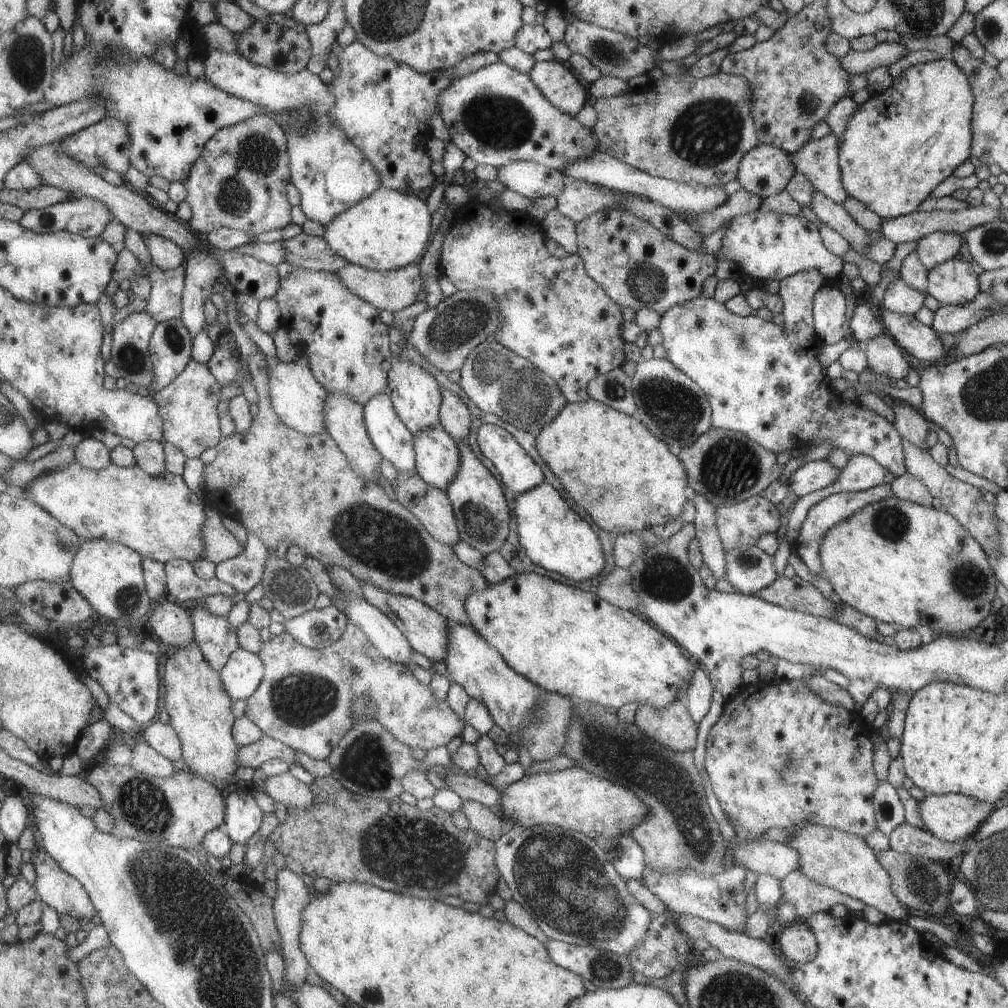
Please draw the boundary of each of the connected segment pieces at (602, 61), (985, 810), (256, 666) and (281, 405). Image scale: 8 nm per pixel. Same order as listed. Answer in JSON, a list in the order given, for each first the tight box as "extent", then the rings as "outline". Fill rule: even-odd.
[{"extent":[562,20,659,81],"outline":[[[573,20],[567,24],[562,41],[569,47],[571,53],[583,55],[602,76],[615,77],[622,81],[645,74],[659,64],[658,50],[651,50],[637,42],[637,39],[625,36],[623,33],[604,29],[597,25]]]},{"extent":[917,793,1005,842],"outline":[[[945,793],[944,795],[926,794],[921,800],[917,801],[919,816],[924,828],[940,841],[953,842],[965,840],[970,837],[975,829],[989,816],[993,809],[1005,805],[1003,800],[996,801],[993,805],[976,801],[974,798],[955,793]]]},{"extent":[221,647,266,701],"outline":[[[239,647],[221,671],[226,691],[234,701],[247,700],[258,691],[266,665],[257,653]]]},{"extent":[268,353,326,436],"outline":[[[303,353],[294,361],[283,362],[278,356],[268,358],[270,395],[273,408],[280,419],[297,432],[311,436],[326,430],[325,411],[326,389],[312,372],[308,356]]]}]

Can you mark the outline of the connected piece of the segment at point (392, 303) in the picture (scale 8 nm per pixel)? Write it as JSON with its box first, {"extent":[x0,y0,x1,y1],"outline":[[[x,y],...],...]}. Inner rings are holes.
{"extent":[337,262,422,313],"outline":[[[419,262],[388,271],[372,271],[359,265],[346,263],[338,270],[337,276],[351,292],[355,293],[355,296],[368,302],[378,311],[388,310],[391,313],[413,304],[417,292],[422,288]]]}

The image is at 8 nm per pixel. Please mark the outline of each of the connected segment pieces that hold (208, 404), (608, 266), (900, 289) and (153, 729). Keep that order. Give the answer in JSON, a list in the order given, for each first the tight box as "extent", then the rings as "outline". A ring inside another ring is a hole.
[{"extent":[152,359,223,459],"outline":[[[191,359],[186,371],[182,372],[174,383],[152,397],[159,403],[164,420],[163,442],[177,445],[189,459],[201,456],[209,448],[216,448],[223,440],[222,422],[218,411],[222,401],[221,385],[208,364]]]},{"extent":[574,209,716,315],"outline":[[[603,209],[574,223],[577,254],[590,276],[617,306],[629,306],[633,312],[649,309],[662,315],[671,305],[701,294],[703,281],[716,271],[716,257],[695,252],[663,236],[651,223],[625,210]]]},{"extent":[880,276,926,315],"outline":[[[901,276],[892,280],[880,294],[881,306],[897,314],[912,315],[924,305],[926,297],[920,290],[911,288]]]},{"extent":[142,720,184,761],"outline":[[[157,720],[144,727],[142,732],[143,739],[167,758],[172,761],[184,758],[182,740],[171,722],[163,724],[163,722]]]}]

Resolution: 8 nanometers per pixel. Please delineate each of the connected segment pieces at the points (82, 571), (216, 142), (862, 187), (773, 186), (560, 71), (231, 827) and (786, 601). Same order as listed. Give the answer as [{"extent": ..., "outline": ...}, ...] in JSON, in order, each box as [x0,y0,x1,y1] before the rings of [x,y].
[{"extent":[71,539,154,630],"outline":[[[93,539],[84,541],[79,549],[71,571],[71,582],[80,593],[92,604],[95,612],[109,618],[122,630],[141,629],[144,620],[148,618],[151,606],[154,602],[146,587],[146,576],[142,565],[144,556],[127,545],[108,541],[105,539]]]},{"extent":[185,113,291,235],"outline":[[[259,113],[247,120],[241,121],[239,124],[222,128],[210,142],[206,144],[205,150],[203,151],[202,158],[195,163],[194,170],[191,173],[190,179],[187,180],[185,186],[188,190],[186,202],[189,204],[192,210],[192,217],[189,220],[190,228],[197,234],[209,234],[215,229],[221,227],[237,229],[245,232],[252,232],[254,235],[261,234],[261,232],[267,232],[267,230],[273,230],[276,228],[285,228],[287,224],[291,224],[291,202],[287,198],[287,184],[291,180],[291,169],[290,169],[290,154],[288,151],[288,138],[286,130],[269,114]]]},{"extent":[837,59,973,219],"outline":[[[944,59],[935,60],[934,62],[917,63],[915,66],[909,66],[905,72],[892,79],[891,86],[888,90],[883,90],[875,95],[871,95],[869,100],[859,104],[853,116],[847,120],[845,130],[841,136],[837,136],[838,146],[838,167],[840,168],[840,179],[843,190],[847,197],[857,199],[863,203],[871,212],[874,212],[882,219],[894,219],[901,215],[906,215],[917,211],[917,206],[930,196],[931,191],[942,181],[945,180],[965,159],[970,156],[970,119],[972,116],[973,96],[970,90],[969,82],[965,74],[951,61]]]},{"extent":[735,143,795,199],"outline":[[[758,143],[741,157],[735,179],[741,188],[760,199],[776,195],[795,174],[788,156],[777,147]]]},{"extent":[526,59,591,117],"outline":[[[555,59],[535,61],[526,75],[549,104],[571,117],[591,102],[585,91],[587,85]]]},{"extent":[224,790,265,845],"outline":[[[237,790],[226,798],[227,816],[224,829],[234,843],[242,845],[260,830],[265,816],[250,793],[247,790]]]},{"extent":[754,576,838,619],"outline":[[[781,576],[770,585],[755,591],[754,595],[786,609],[828,619],[838,611],[838,604],[825,598],[810,582],[796,576],[789,579]]]}]

